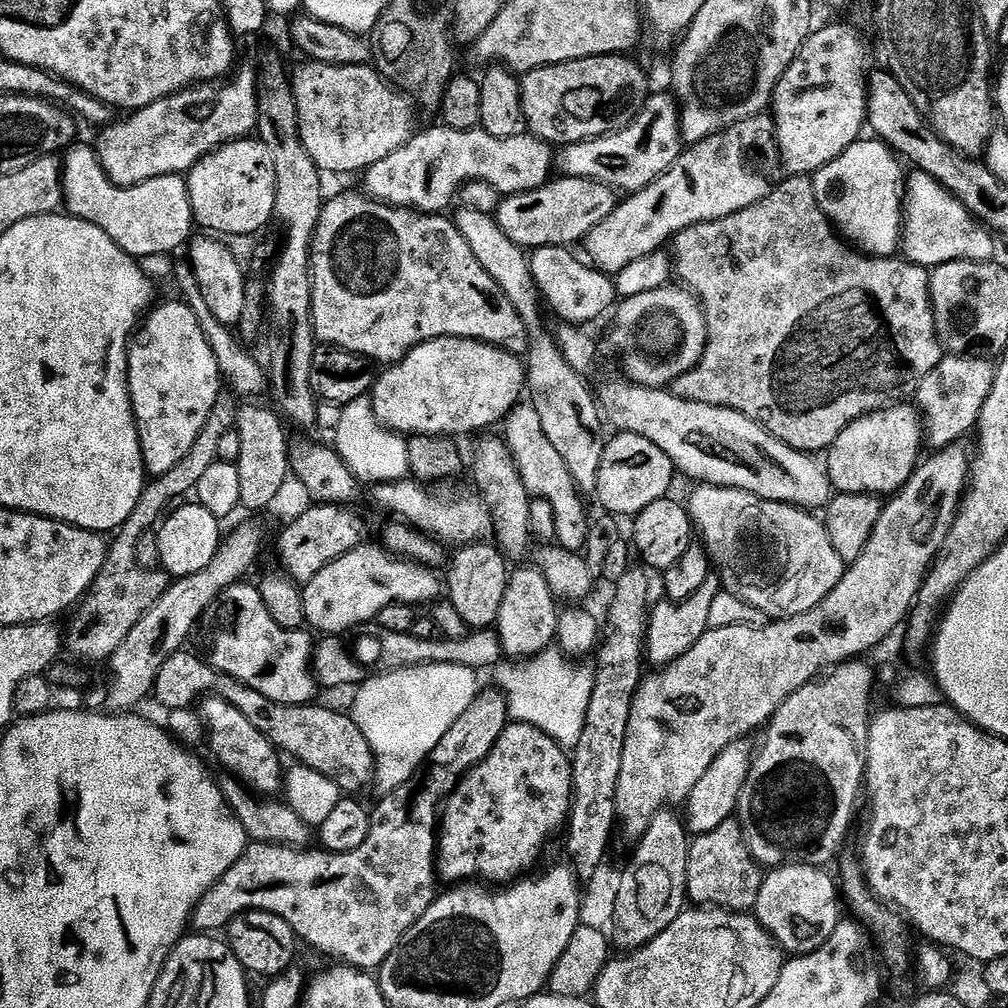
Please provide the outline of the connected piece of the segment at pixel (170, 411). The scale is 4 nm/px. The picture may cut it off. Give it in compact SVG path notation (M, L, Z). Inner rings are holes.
M184 302L155 308L147 313L146 319L139 325L134 343L128 350L128 397L132 400L132 413L136 415L136 429L140 432L144 466L147 475L152 478L166 474L166 470L174 470L174 466L178 466L178 462L190 454L190 446L198 442L198 434L202 434L206 418L210 418L217 398L222 395L219 364L192 309Z

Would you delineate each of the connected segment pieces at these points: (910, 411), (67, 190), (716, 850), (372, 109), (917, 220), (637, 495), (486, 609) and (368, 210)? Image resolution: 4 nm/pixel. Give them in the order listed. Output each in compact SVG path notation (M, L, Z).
M892 404L887 407L868 412L850 422L842 434L833 442L832 447L827 449L828 463L826 469L829 474L829 482L833 489L840 494L895 494L904 487L904 483L912 477L921 463L922 455L920 451L926 448L926 421L917 405L912 404Z
M80 143L70 144L62 154L61 172L67 215L98 225L133 258L166 254L189 241L194 217L187 179L181 173L158 175L133 187L118 187L102 170L95 147L91 143Z
M737 819L722 822L717 829L697 836L689 845L687 888L689 899L698 906L723 907L727 911L752 910L765 878L761 865L752 855L749 837Z
M320 60L304 63L308 64L297 70L296 77L291 77L290 87L296 95L302 146L321 173L356 172L359 168L367 170L372 165L382 162L413 137L413 101L403 91L397 90L385 80L375 67L362 64L324 64Z
M919 170L913 173L906 180L906 192L912 195L912 205L909 208L907 205L906 219L902 224L903 255L913 264L921 264L929 270L955 260L991 261L996 252L993 233L930 174Z
M617 431L614 436L605 443L594 496L606 511L632 518L650 502L663 500L671 493L668 491L672 488L674 467L670 457L646 437L625 431Z
M468 542L452 560L446 577L446 596L452 601L454 609L468 624L469 629L491 629L498 618L498 610L502 610L502 598L506 594L510 575L509 561L500 548L491 543Z
M344 192L341 196L330 199L323 205L311 244L311 282L312 282L312 323L315 325L315 338L321 345L344 348L367 356L369 361L381 360L381 365L391 366L402 359L411 348L417 348L426 340L436 340L439 336L458 336L464 339L481 340L505 348L516 355L523 355L528 348L527 330L494 278L479 264L474 251L467 244L466 238L456 228L447 215L417 211L412 207L396 207L391 202L360 192Z

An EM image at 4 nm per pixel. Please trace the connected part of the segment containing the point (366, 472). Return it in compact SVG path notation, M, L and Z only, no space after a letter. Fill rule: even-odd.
M371 395L359 396L354 398L354 402L343 405L341 422L334 431L335 447L338 449L340 456L344 460L352 461L352 472L360 482L372 480L377 484L391 484L397 480L405 479L409 475L408 466L408 440L399 432L393 432L383 420L376 416L376 411L372 405Z

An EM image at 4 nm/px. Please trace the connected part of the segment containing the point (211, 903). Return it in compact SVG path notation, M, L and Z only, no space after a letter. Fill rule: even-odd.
M424 774L419 778L413 778L400 788L395 788L392 792L387 793L383 797L384 801L377 806L376 812L374 808L371 813L372 825L370 826L370 834L366 834L366 842L362 842L362 846L358 846L358 850L350 850L349 852L329 852L327 850L307 852L309 849L304 846L249 843L248 847L244 849L244 853L238 858L238 862L234 862L232 869L213 888L209 888L208 893L196 903L196 910L190 917L191 927L193 929L196 927L200 932L212 932L215 928L224 930L227 929L235 916L240 916L244 912L269 912L286 921L296 931L297 937L303 943L305 940L310 947L318 948L320 951L332 956L338 956L342 959L339 961L353 968L361 970L379 969L380 965L385 964L390 958L392 951L399 946L400 939L415 926L418 918L422 918L422 914L426 914L426 910L438 895L438 889L436 889L436 884L438 885L438 822L436 818L412 820L412 816L416 816L416 804L420 804L420 796L412 796L412 792L424 792L424 796L428 796L428 792L432 792L432 776Z

